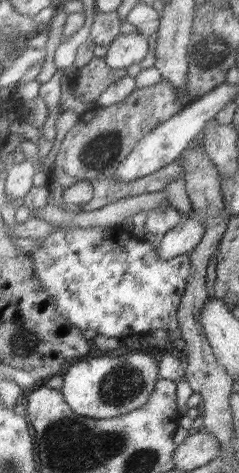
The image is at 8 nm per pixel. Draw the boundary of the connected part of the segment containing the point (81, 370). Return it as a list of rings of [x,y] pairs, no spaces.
[[[141,351],[119,356],[101,354],[71,364],[63,376],[60,391],[74,412],[89,419],[106,420],[146,404],[159,378],[158,362]]]

